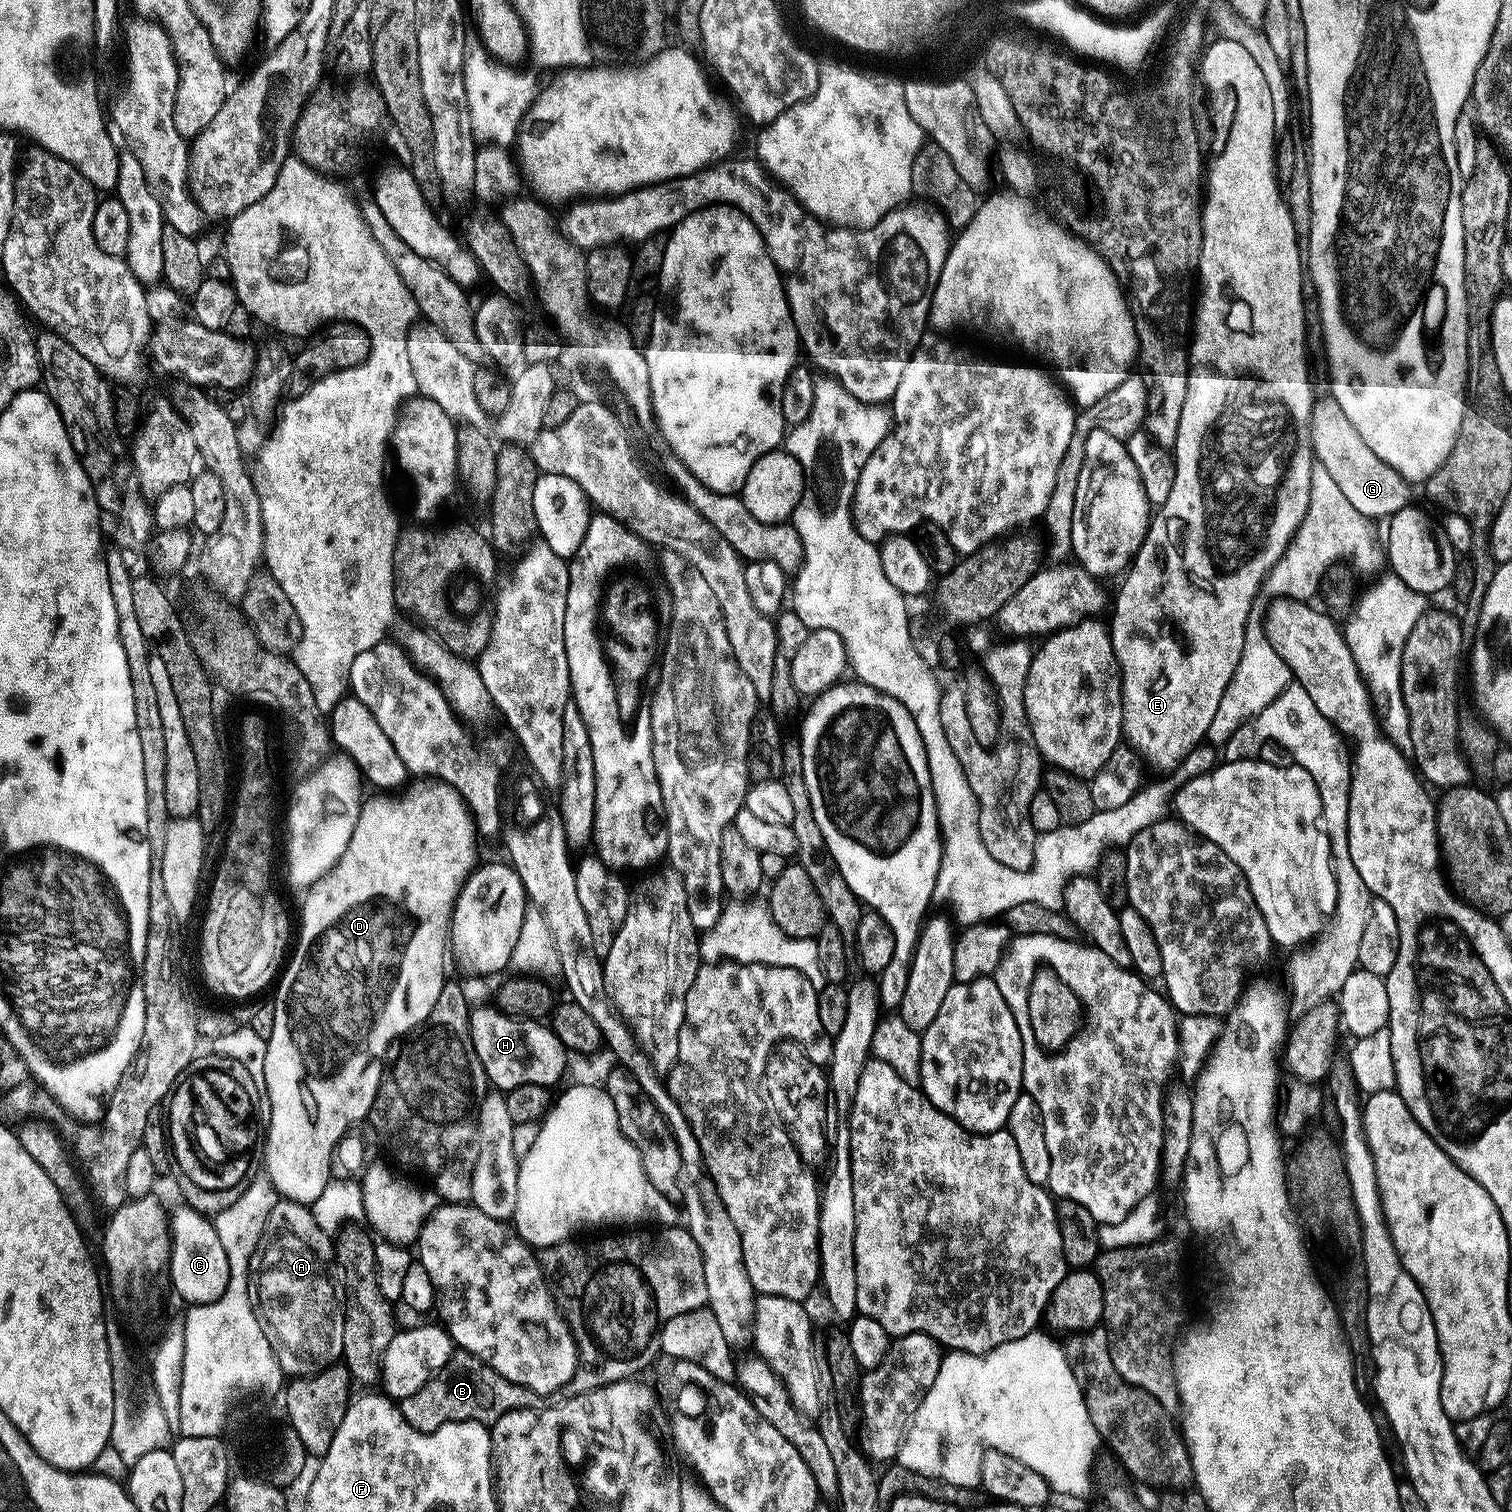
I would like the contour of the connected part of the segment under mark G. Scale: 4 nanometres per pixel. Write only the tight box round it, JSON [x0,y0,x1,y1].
[1311,394,1411,520]

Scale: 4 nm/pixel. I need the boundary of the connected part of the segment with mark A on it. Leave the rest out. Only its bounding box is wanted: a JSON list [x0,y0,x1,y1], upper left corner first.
[248,1199,338,1377]

